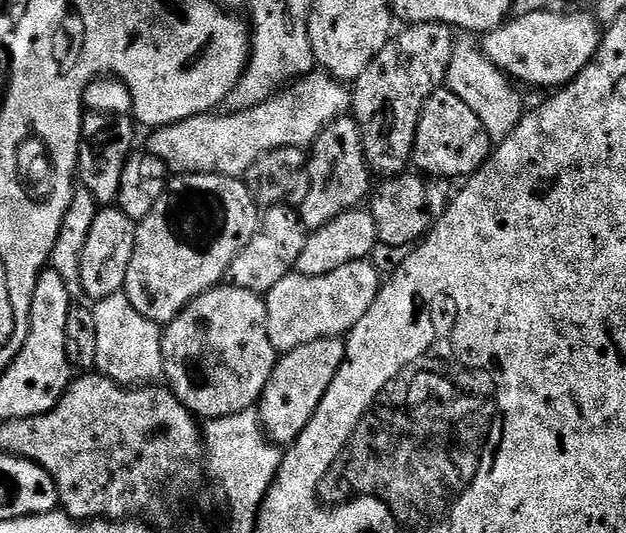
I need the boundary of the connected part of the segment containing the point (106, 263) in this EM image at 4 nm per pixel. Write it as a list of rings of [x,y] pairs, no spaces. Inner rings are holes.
[[[106,205],[96,213],[92,229],[88,229],[88,241],[84,241],[84,253],[80,257],[80,279],[82,295],[97,301],[112,297],[123,290],[128,277],[128,265],[132,265],[132,253],[136,249],[135,220],[129,219],[116,205]]]

